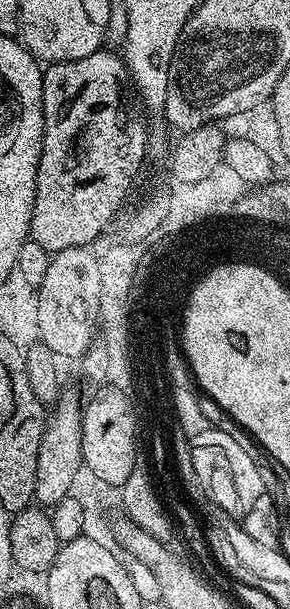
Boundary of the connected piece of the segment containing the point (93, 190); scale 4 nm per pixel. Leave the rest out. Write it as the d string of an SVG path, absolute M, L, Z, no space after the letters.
M98 51L83 59L54 61L44 70L43 107L45 108L45 138L41 144L41 158L35 183L35 203L31 211L29 240L49 251L61 246L95 240L101 225L129 185L133 174L143 169L140 164L142 137L139 131L124 126L117 106L117 80L125 69L125 62L113 53Z

